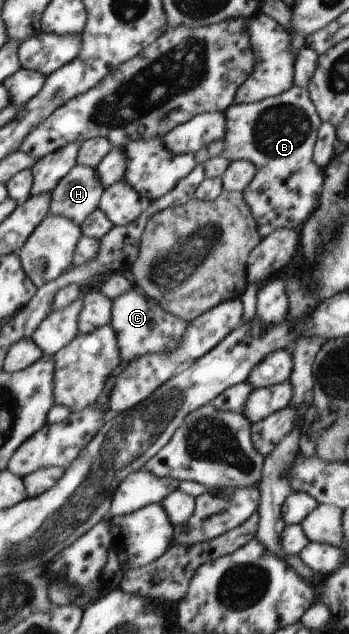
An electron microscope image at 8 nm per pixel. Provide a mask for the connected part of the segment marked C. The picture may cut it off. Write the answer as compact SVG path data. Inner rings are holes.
M138 289L123 293L112 301L110 325L115 330L121 360L126 364L146 355L172 351L181 341L189 321L164 310L153 298Z

